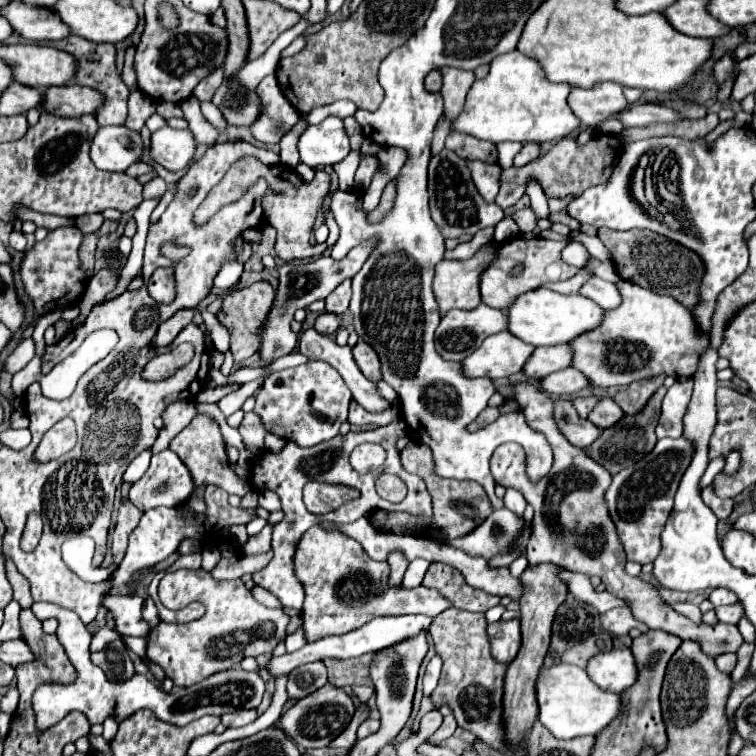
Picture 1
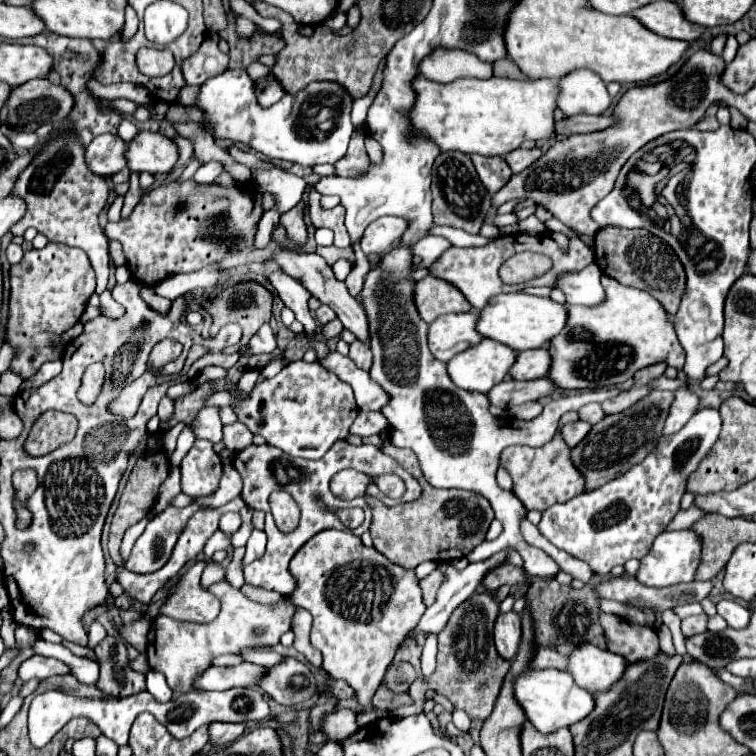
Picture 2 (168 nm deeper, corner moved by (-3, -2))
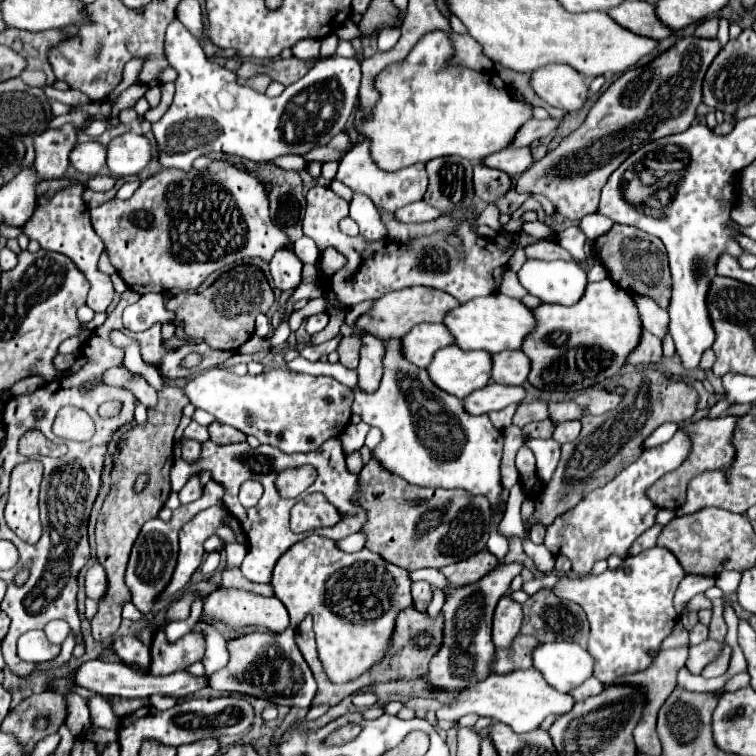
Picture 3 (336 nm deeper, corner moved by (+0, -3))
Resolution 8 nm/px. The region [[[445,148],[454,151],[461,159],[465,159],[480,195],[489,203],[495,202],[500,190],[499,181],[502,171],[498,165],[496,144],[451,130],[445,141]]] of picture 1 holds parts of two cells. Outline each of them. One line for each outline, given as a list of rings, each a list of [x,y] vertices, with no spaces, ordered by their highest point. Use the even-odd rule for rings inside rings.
[[[450,131],[445,141],[445,148],[454,151],[465,162],[481,161],[484,163],[498,164],[498,151],[496,144],[472,138],[471,135]]]
[[[481,161],[467,162],[467,167],[470,168],[472,180],[484,200],[488,200],[489,203],[495,202],[500,190],[499,181],[502,168],[498,164]]]

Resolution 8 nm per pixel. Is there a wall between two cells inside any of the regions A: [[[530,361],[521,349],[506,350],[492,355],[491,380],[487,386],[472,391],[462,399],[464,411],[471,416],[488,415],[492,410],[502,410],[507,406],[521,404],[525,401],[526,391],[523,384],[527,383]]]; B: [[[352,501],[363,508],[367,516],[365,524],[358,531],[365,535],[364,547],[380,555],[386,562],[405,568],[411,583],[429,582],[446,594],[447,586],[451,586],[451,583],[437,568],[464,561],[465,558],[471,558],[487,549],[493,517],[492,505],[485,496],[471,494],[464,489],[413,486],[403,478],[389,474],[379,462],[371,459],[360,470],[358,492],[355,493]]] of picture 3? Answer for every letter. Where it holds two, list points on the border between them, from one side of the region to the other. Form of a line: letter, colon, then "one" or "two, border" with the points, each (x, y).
A: two, border (493, 382), (508, 385), (522, 385)
B: two, border (436, 568), (421, 567), (408, 571)

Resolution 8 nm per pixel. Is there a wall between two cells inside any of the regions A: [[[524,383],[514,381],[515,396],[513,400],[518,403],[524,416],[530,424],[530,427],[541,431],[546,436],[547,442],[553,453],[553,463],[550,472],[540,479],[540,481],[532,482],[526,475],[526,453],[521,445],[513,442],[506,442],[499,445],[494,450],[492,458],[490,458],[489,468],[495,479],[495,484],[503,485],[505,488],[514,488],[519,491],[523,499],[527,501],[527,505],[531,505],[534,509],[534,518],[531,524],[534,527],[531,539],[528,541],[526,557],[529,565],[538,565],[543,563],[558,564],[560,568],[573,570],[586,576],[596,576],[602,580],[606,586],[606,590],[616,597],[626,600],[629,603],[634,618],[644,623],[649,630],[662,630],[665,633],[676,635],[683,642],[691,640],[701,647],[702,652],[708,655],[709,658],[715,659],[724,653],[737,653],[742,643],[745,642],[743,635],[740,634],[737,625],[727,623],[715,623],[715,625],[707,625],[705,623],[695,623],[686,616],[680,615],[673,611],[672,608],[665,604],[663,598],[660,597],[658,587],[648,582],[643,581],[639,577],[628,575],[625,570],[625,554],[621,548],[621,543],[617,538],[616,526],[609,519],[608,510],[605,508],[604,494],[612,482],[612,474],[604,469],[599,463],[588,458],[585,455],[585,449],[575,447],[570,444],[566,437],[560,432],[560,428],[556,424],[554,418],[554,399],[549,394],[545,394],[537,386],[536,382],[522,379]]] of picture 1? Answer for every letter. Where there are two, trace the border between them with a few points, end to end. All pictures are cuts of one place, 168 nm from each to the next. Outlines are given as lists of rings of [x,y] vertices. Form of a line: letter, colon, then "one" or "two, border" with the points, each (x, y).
A: one

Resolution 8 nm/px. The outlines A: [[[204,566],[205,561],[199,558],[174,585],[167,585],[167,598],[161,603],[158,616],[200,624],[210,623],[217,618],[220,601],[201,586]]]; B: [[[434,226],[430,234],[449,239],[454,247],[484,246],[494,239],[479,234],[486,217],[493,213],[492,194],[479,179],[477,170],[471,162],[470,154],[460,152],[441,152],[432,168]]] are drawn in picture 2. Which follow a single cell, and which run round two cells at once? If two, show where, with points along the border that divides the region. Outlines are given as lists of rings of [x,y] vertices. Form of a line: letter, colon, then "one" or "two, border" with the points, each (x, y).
A: one
B: two, border (434, 226), (453, 226), (472, 234), (478, 234)

